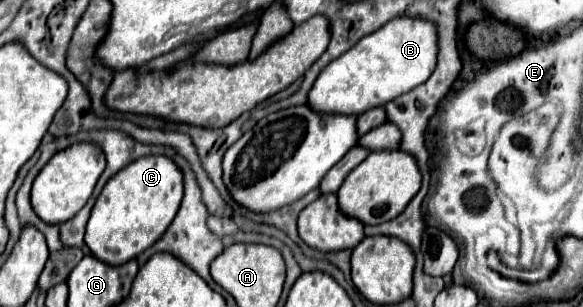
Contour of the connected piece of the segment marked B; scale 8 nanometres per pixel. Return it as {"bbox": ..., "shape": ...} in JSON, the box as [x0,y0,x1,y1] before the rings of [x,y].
{"bbox":[308,17,438,115],"shape":[[[394,17],[388,25],[360,39],[348,53],[332,61],[316,79],[308,105],[318,111],[360,115],[372,107],[386,105],[394,97],[424,83],[438,57],[438,29],[426,17]]]}

